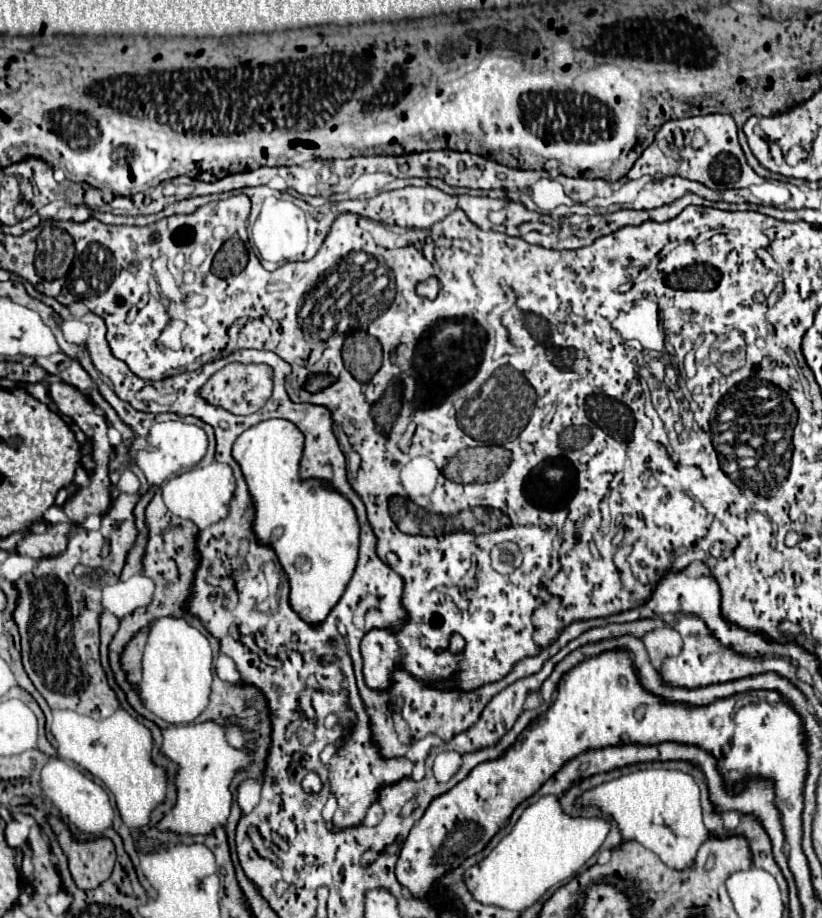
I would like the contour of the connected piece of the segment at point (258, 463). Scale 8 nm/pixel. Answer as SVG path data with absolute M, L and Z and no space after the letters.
M264 420L238 436L232 448L234 460L240 464L248 492L254 502L252 532L262 546L270 546L290 580L290 606L312 628L322 624L332 608L340 602L358 560L358 520L352 504L338 492L324 488L318 480L300 480L298 464L304 448L302 432L288 420Z

